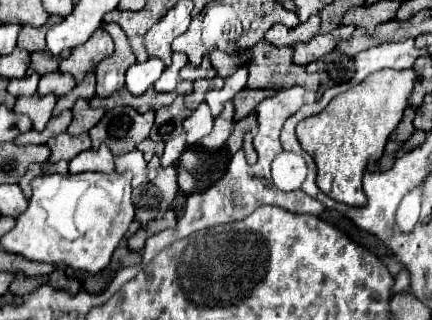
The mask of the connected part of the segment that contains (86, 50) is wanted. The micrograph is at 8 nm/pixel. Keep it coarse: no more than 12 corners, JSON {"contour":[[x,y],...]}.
{"contour":[[105,30],[95,34],[59,70],[85,78],[103,58],[113,54],[113,40]]}

